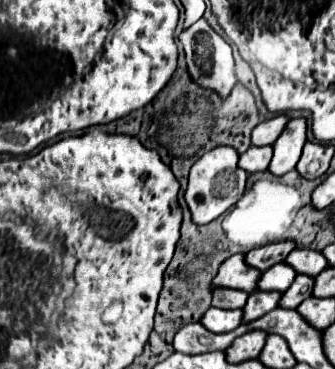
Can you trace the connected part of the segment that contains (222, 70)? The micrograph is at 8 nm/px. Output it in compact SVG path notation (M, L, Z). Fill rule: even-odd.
M204 16L200 20L196 20L190 28L186 28L186 30L180 32L180 44L182 44L184 54L186 54L190 76L202 88L216 90L222 98L226 98L230 94L232 86L236 84L234 60L232 60L232 48L230 48L230 44L218 32L212 30L212 26L208 24L208 20Z

